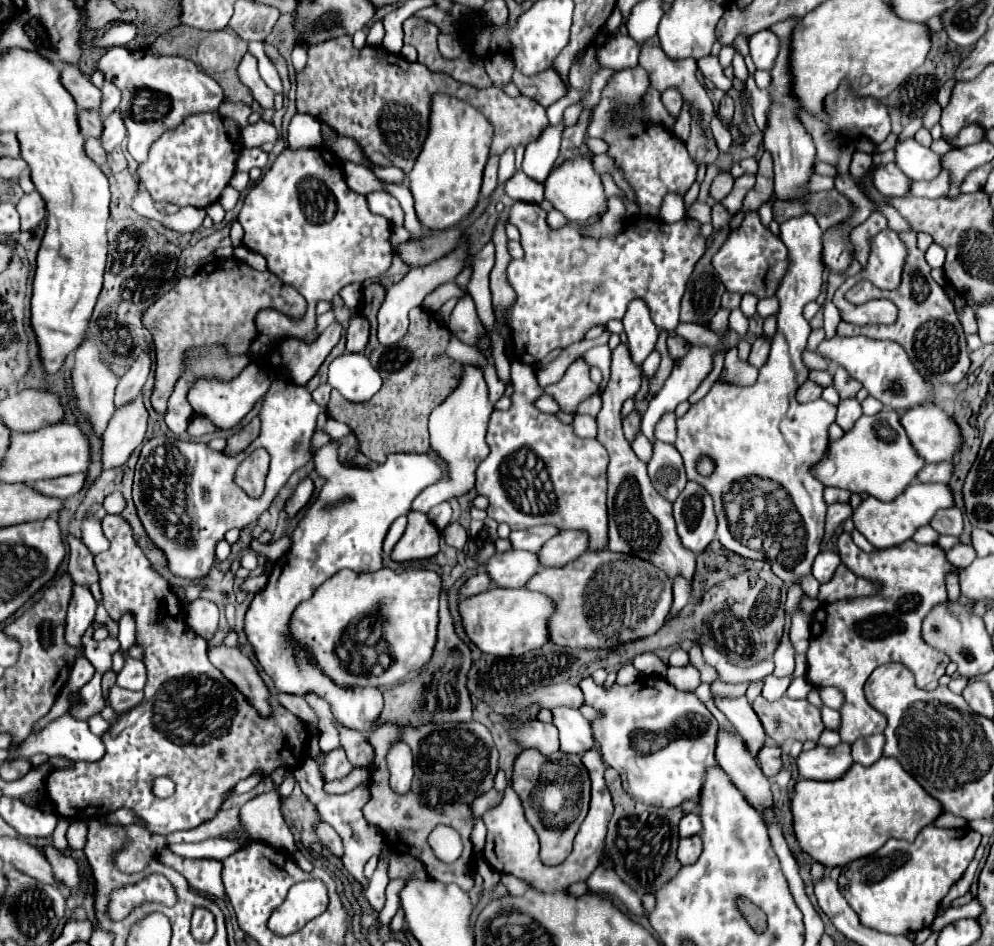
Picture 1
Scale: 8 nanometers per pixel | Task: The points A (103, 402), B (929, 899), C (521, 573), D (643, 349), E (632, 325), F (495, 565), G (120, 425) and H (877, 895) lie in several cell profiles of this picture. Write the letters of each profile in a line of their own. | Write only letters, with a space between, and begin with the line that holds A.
A
B H
C F
D E
G

